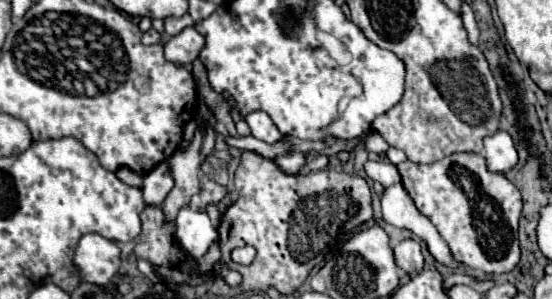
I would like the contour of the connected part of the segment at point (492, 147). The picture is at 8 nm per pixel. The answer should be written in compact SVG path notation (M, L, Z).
M498 130L492 136L484 138L484 158L488 168L494 172L506 172L518 162L518 152L514 140L506 130Z

